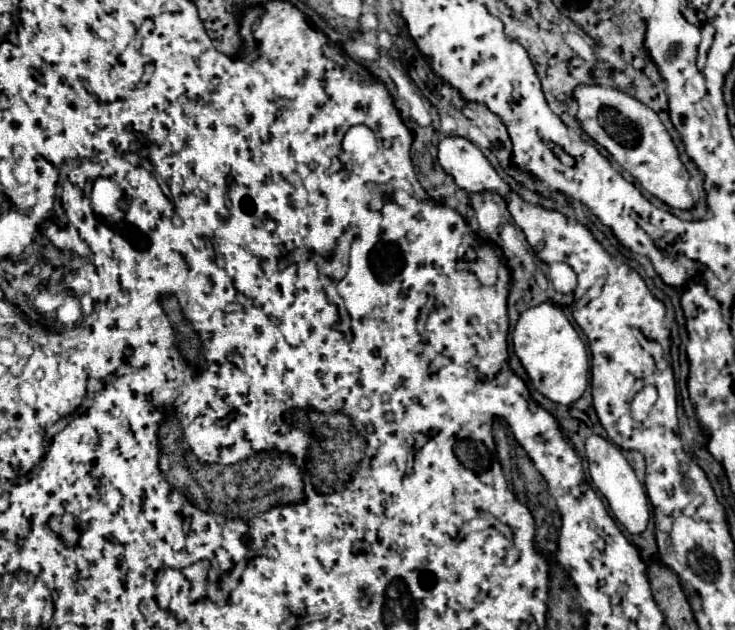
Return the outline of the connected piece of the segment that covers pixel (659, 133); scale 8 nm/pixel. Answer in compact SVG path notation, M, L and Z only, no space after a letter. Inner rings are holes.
M577 86L573 92L577 100L577 120L583 130L601 144L647 192L657 196L671 208L691 210L695 208L695 198L687 190L689 172L679 160L679 152L661 124L659 116L637 98L629 96L611 86ZM601 116L601 122L599 122Z

